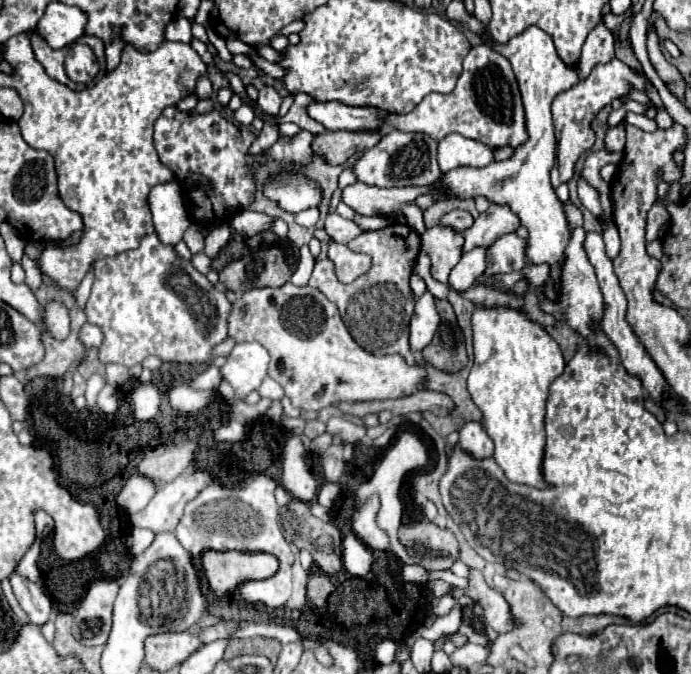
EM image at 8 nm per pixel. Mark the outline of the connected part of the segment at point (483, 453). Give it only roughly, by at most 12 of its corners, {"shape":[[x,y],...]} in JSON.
{"shape":[[482,423],[460,429],[458,445],[478,459],[492,457],[492,439]]}

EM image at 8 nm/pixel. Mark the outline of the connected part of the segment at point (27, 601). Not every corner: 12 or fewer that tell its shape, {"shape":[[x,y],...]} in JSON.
{"shape":[[16,573],[14,595],[30,623],[44,625],[52,611],[50,597]]}

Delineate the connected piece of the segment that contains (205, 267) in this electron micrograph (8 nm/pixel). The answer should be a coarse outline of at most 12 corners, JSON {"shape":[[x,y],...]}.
{"shape":[[206,253],[192,257],[194,265],[202,275],[210,271],[210,257]]}

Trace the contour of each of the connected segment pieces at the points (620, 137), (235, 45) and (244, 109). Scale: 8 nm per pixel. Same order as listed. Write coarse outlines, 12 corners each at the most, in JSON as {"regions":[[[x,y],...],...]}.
{"regions":[[[624,127],[608,129],[604,149],[610,153],[622,153],[626,135]],[[226,39],[233,55],[250,53],[258,56],[254,47],[239,39]],[[248,105],[234,111],[234,121],[250,125],[254,121],[254,111]]]}

